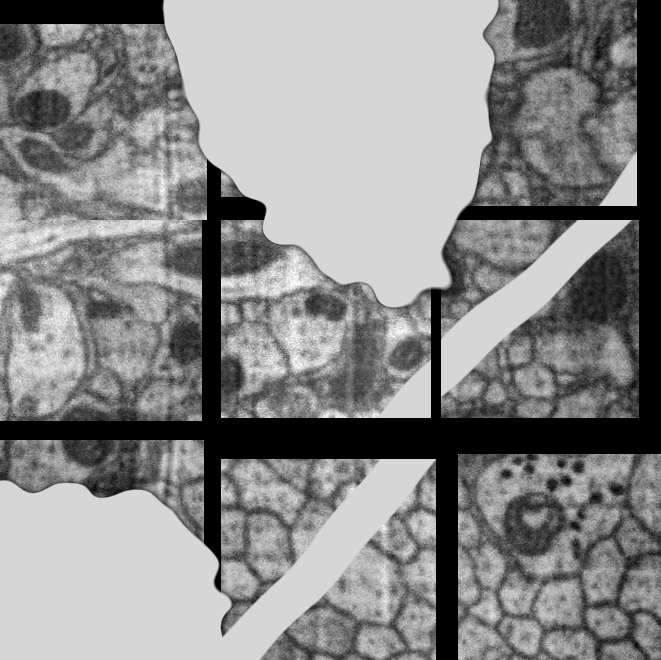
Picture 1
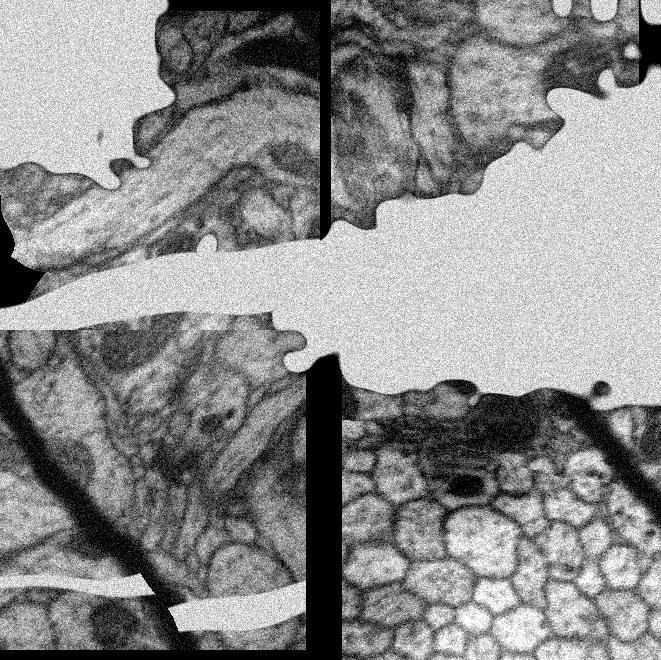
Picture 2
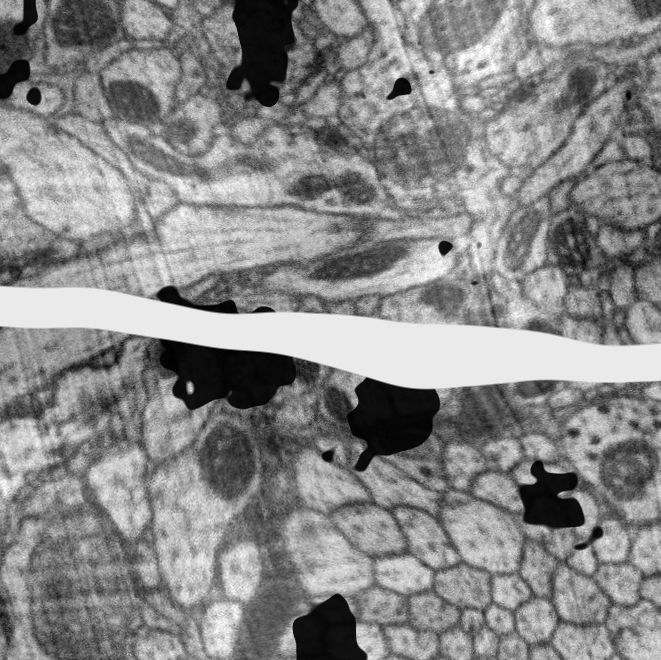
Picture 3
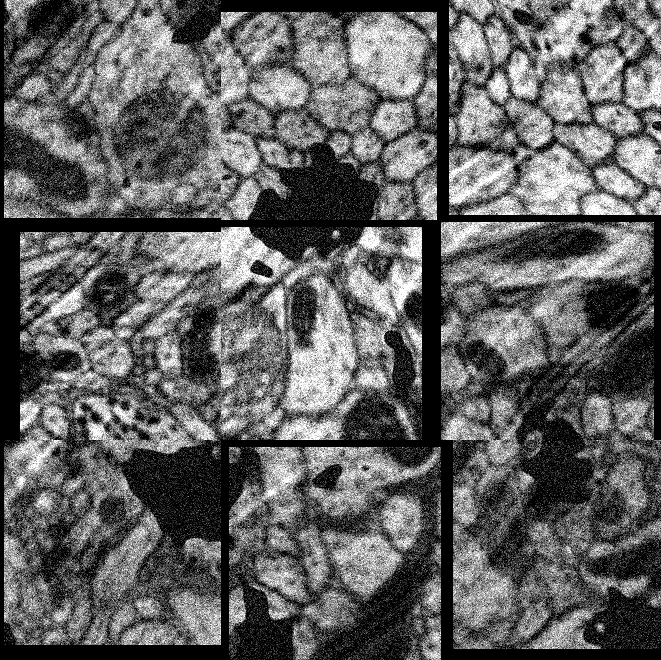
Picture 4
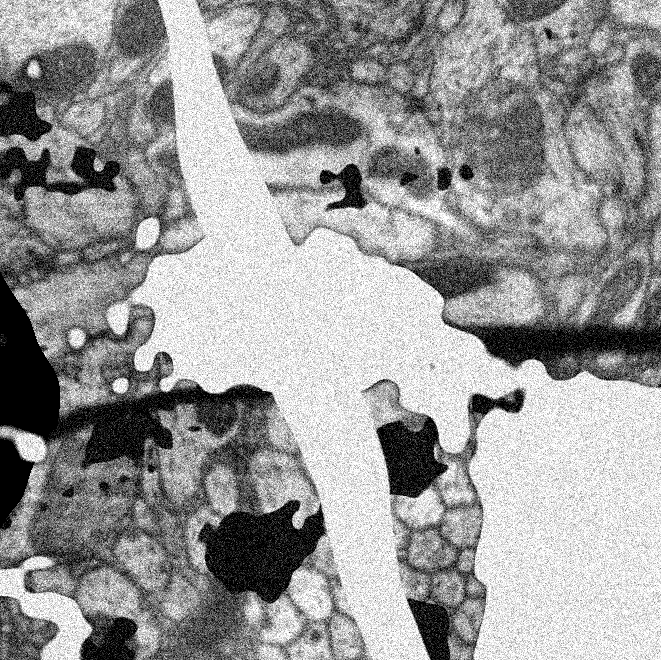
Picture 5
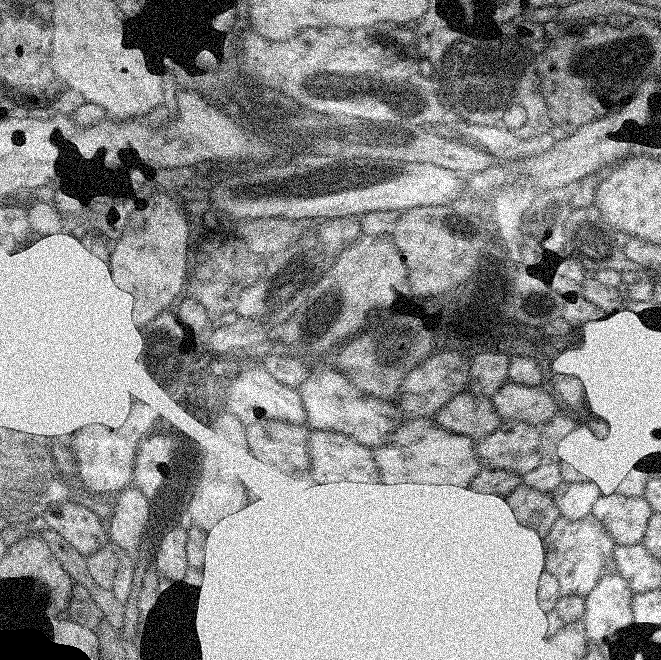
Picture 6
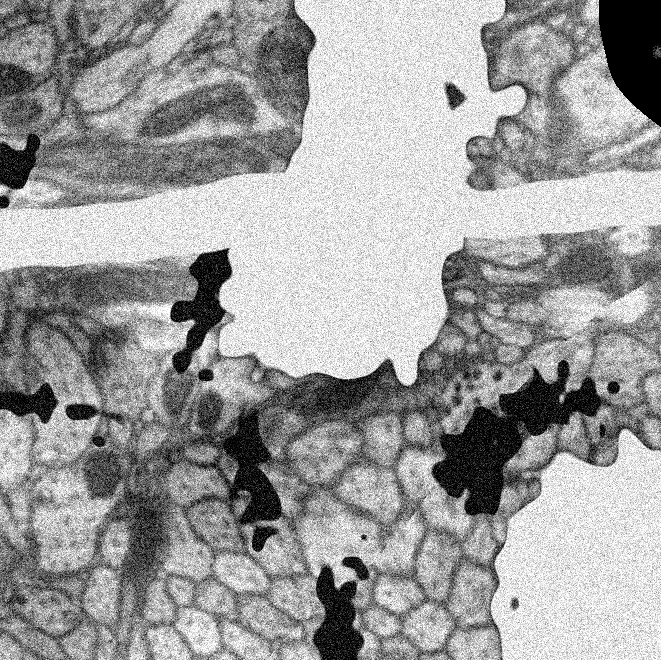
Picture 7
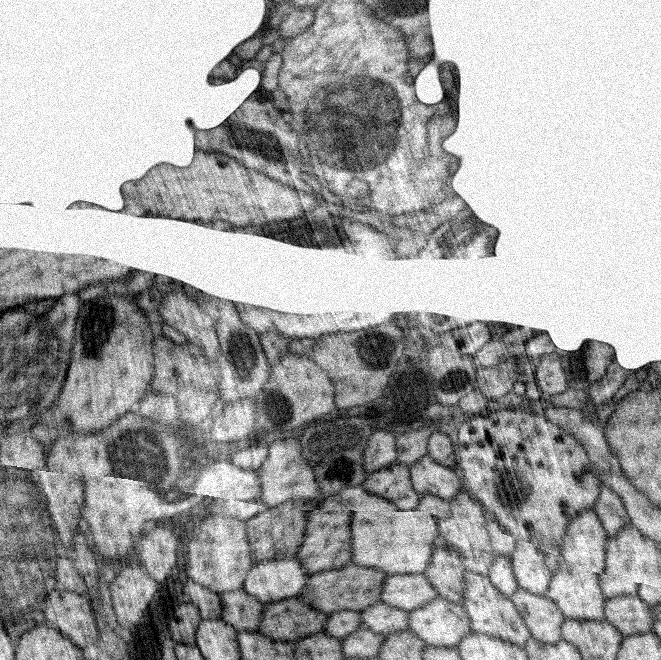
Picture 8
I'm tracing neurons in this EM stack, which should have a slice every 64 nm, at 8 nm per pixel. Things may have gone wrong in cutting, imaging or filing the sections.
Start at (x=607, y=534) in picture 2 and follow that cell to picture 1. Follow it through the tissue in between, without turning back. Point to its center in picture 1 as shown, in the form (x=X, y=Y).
(x=492, y=571)

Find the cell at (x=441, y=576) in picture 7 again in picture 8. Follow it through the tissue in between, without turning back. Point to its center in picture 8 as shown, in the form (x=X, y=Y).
(x=447, y=573)

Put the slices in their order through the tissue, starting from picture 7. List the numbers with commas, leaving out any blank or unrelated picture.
7, 6, 1, 3, 5, 8, 4, 2

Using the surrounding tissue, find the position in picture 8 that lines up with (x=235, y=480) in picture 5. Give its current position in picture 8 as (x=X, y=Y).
(x=175, y=547)

